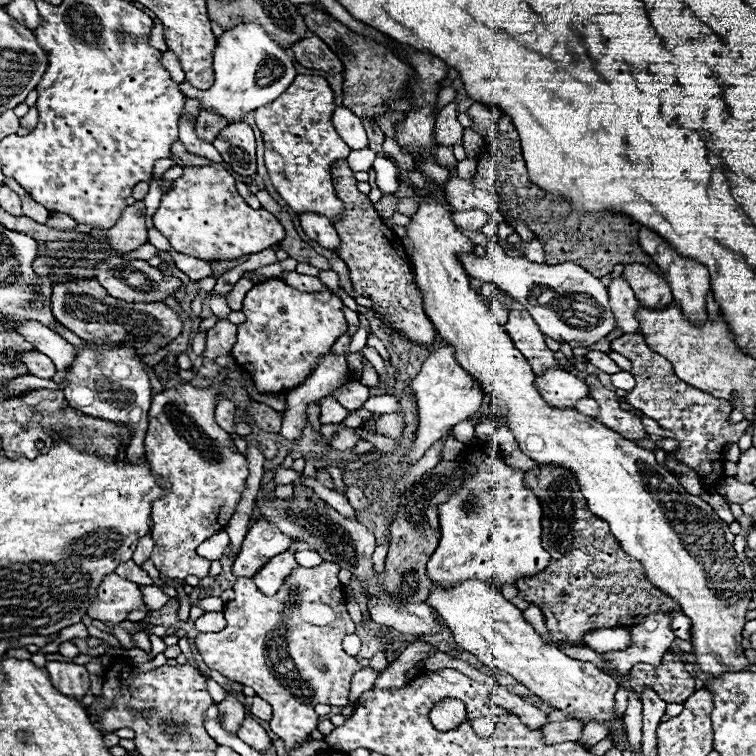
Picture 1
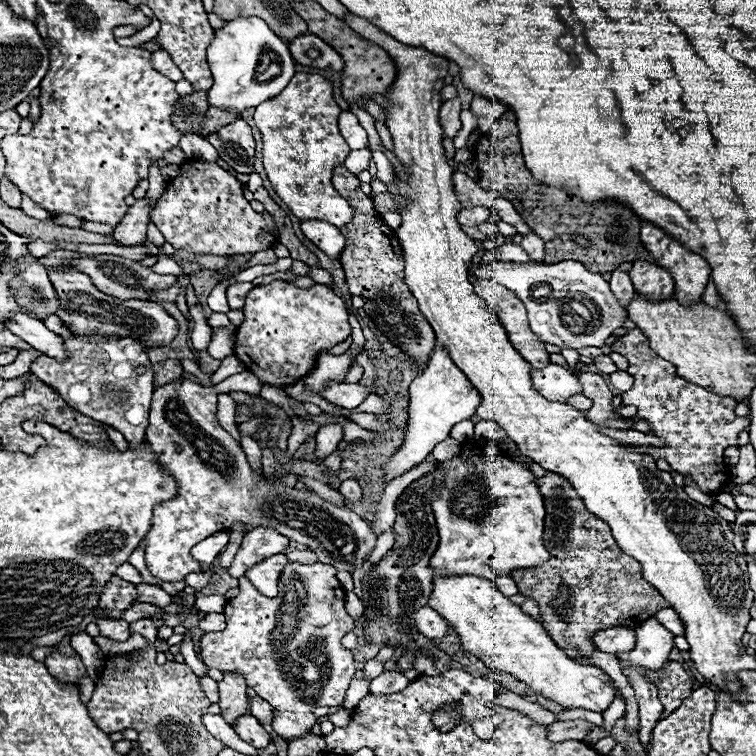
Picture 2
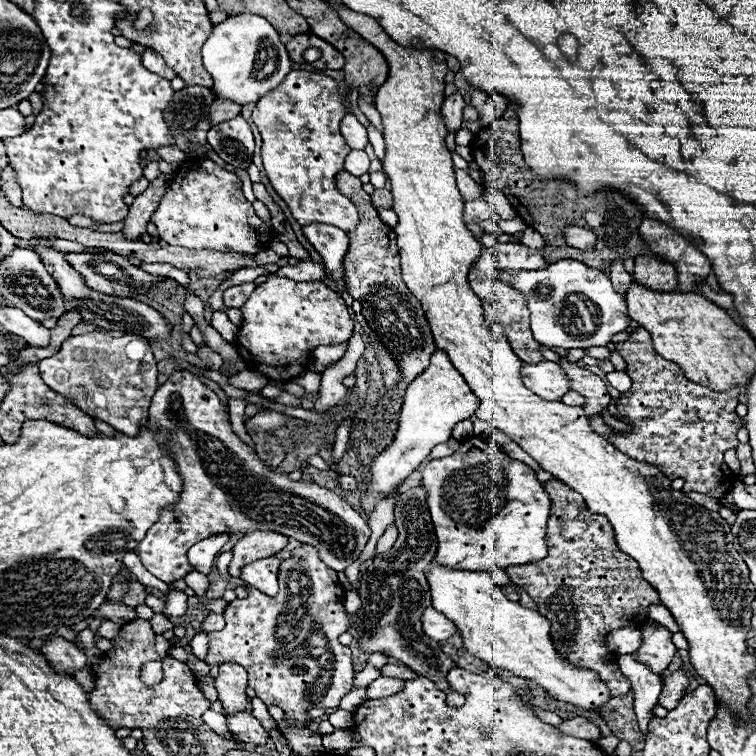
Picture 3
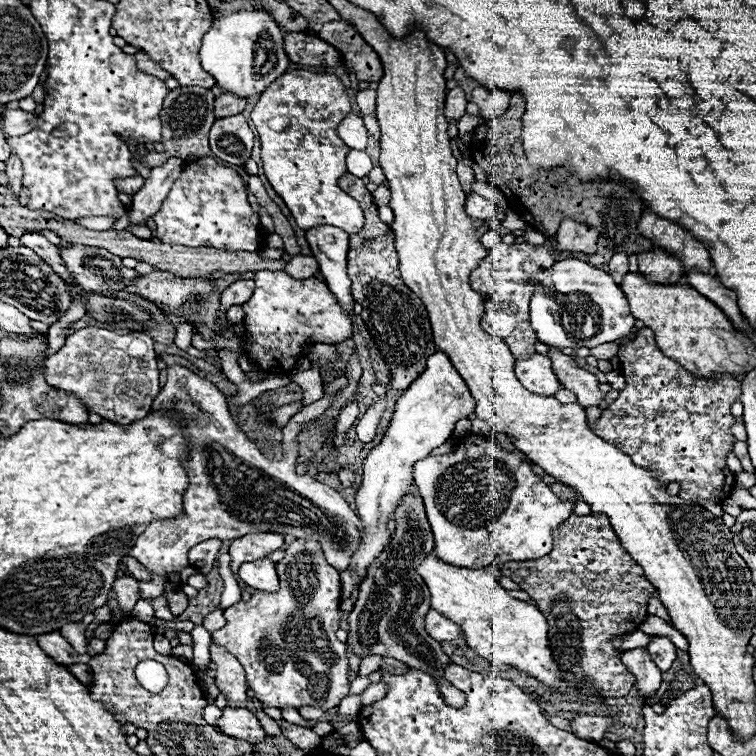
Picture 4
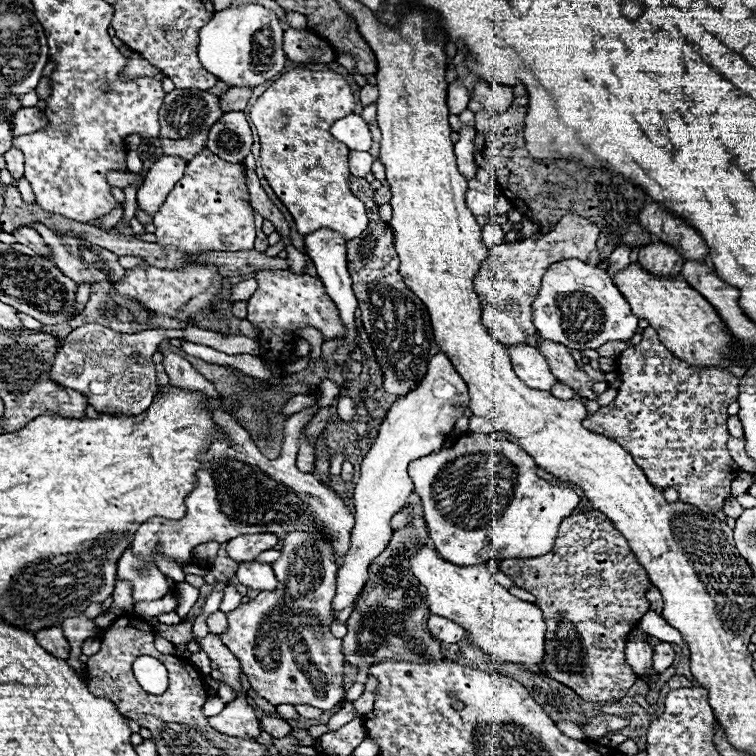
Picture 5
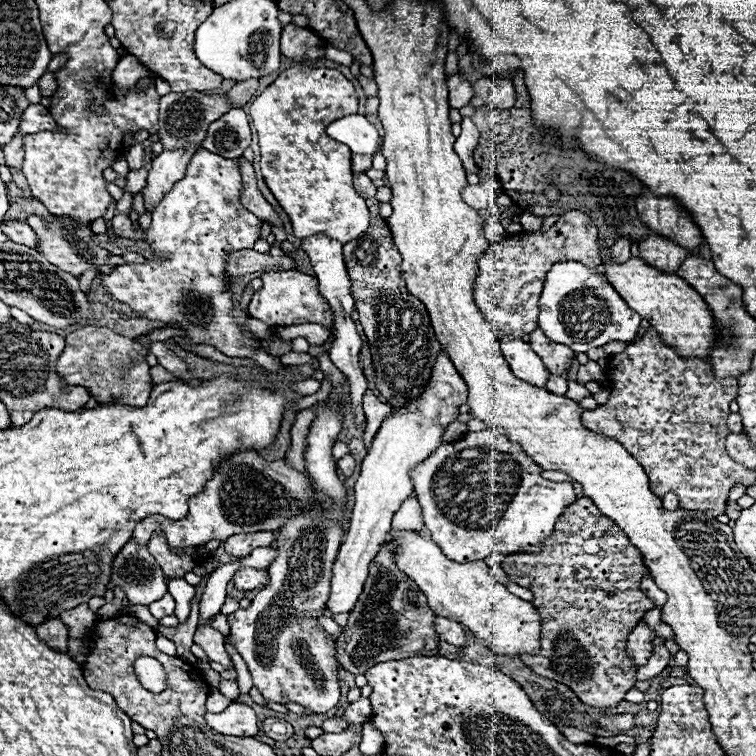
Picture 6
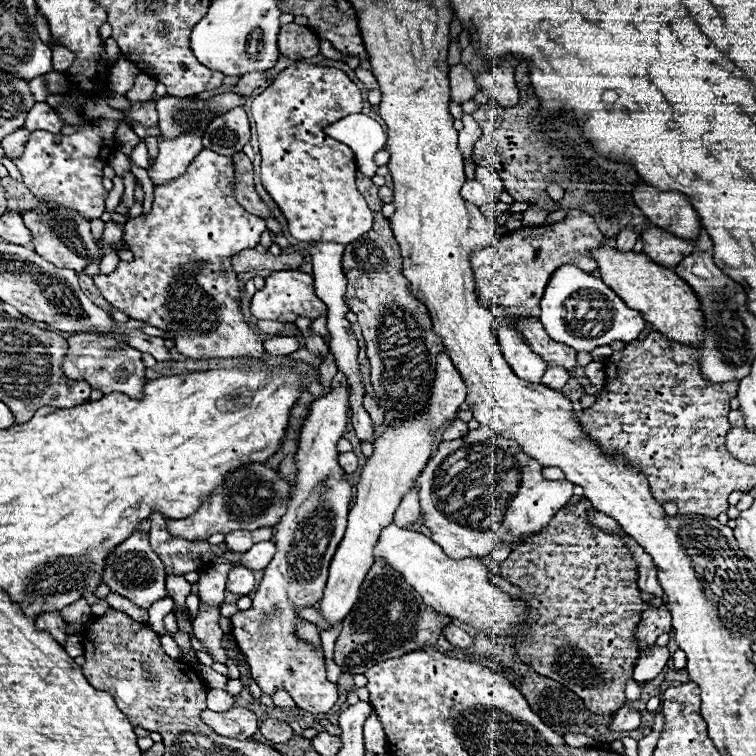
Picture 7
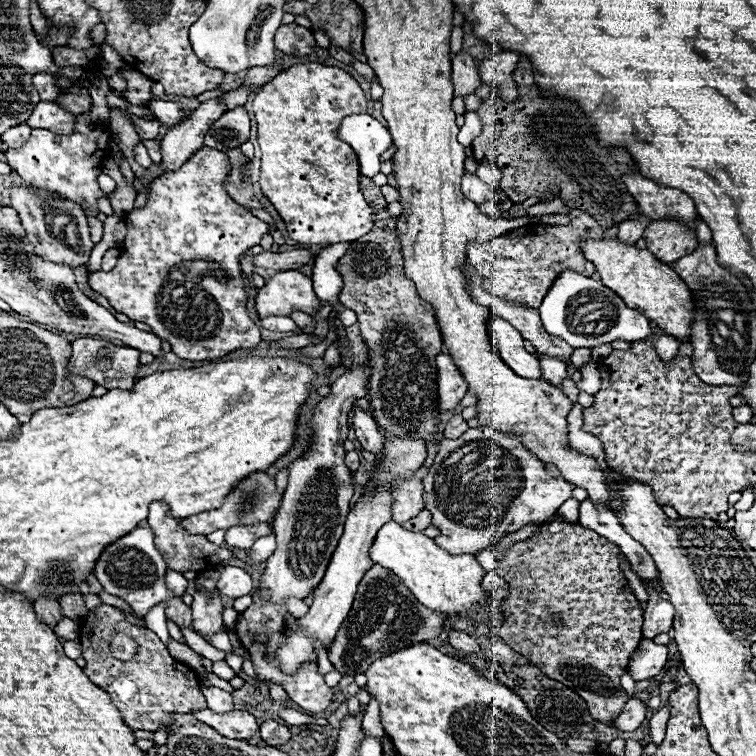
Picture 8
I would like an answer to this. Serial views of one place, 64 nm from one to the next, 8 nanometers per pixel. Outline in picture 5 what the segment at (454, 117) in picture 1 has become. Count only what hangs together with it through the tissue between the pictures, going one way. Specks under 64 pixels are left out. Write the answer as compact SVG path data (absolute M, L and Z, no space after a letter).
M460 80L452 82L448 86L448 110L450 110L450 114L460 114L462 110L466 110L468 102L470 102L468 88Z

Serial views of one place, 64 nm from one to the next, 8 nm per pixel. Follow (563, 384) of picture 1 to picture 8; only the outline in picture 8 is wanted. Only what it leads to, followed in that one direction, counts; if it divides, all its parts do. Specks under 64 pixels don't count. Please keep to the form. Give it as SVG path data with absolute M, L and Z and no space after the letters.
M492 316L490 318L490 332L496 342L496 348L502 360L524 378L540 378L540 364L534 354L524 350L524 340L520 333L510 326L504 318Z

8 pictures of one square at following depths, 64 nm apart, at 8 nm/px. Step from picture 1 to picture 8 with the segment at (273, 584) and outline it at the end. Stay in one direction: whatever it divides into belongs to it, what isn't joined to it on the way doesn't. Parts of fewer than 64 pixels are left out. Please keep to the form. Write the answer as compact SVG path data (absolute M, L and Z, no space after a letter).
M224 566L218 584L216 584L218 592L230 598L240 598L252 592L252 578L248 572L244 572L242 568L236 566Z

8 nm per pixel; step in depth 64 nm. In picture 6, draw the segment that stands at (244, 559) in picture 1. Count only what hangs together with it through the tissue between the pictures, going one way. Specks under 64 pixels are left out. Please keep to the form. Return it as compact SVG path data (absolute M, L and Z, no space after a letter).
M262 530L262 532L252 532L252 534L234 534L228 540L224 540L224 548L232 556L248 556L254 548L258 546L272 546L274 542L274 532Z

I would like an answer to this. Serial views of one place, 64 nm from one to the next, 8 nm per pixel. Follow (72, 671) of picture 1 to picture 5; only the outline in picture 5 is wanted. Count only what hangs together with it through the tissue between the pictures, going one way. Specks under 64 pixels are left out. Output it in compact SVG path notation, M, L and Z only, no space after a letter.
M60 624L38 630L36 632L36 640L40 642L40 646L46 652L52 652L52 656L60 656L64 660L70 656L70 644L64 638L64 632L62 632L62 626Z

